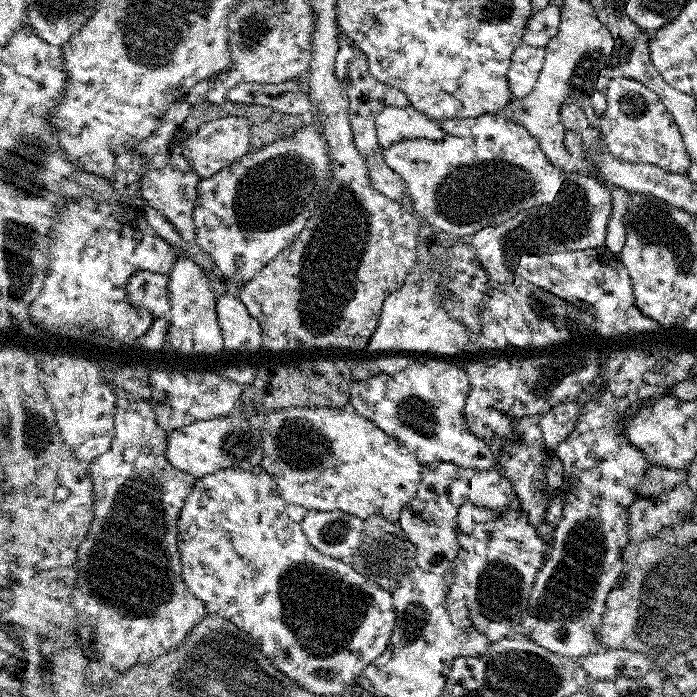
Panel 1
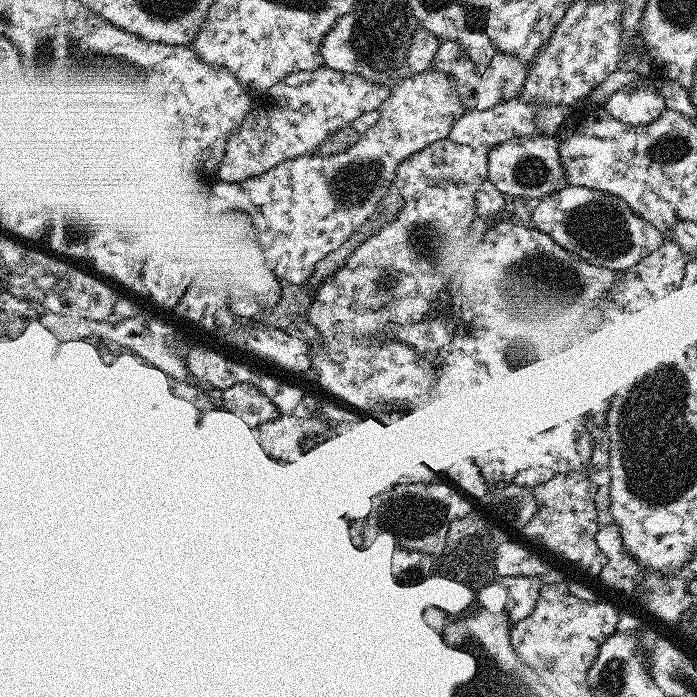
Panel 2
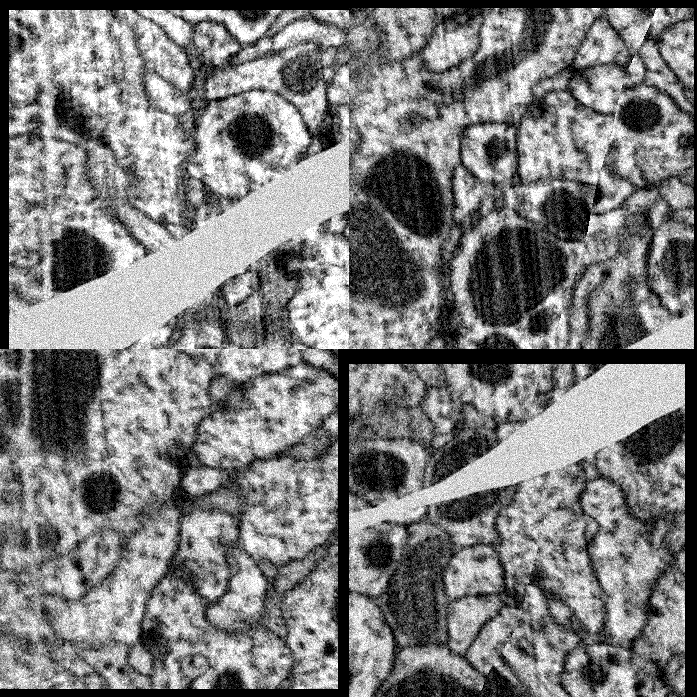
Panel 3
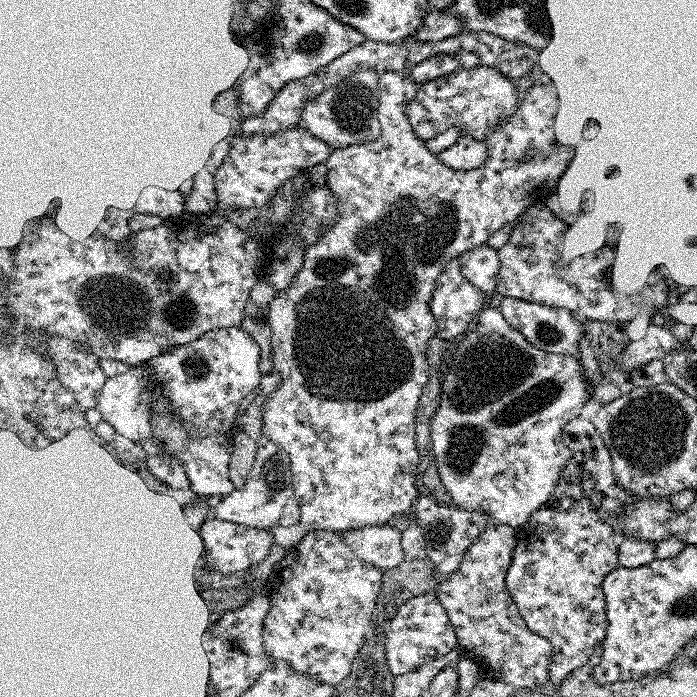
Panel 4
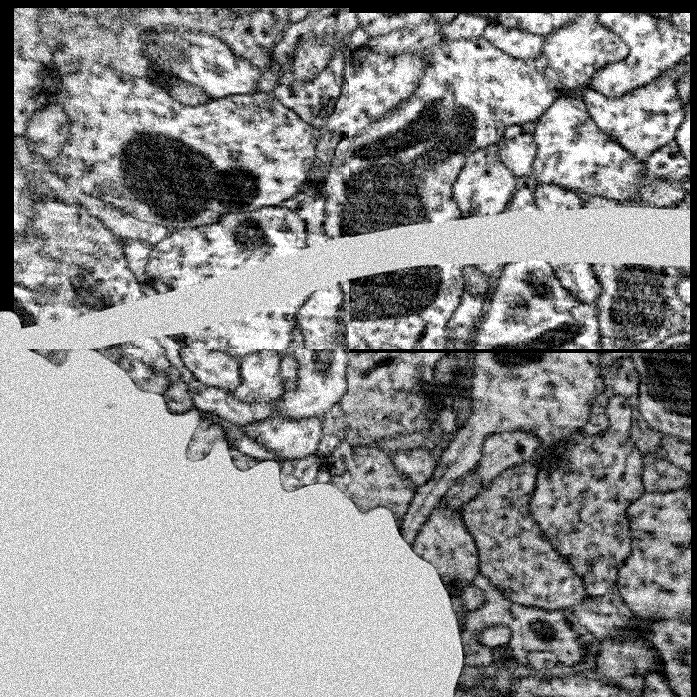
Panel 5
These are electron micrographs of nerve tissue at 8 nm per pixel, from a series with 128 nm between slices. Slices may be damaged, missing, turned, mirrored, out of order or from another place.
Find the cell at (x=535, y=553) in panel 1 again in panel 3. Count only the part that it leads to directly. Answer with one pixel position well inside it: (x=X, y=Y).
(x=523, y=633)

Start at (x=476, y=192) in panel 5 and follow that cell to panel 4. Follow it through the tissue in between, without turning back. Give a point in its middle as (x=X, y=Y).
(x=454, y=303)

